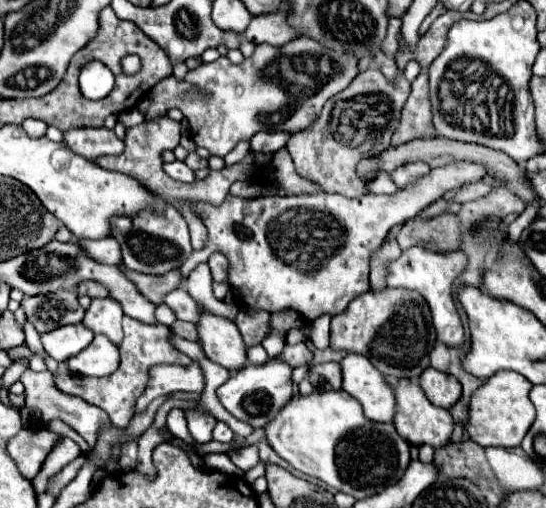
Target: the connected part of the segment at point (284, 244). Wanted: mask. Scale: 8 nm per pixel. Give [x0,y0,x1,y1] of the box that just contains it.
[179,163,485,321]

